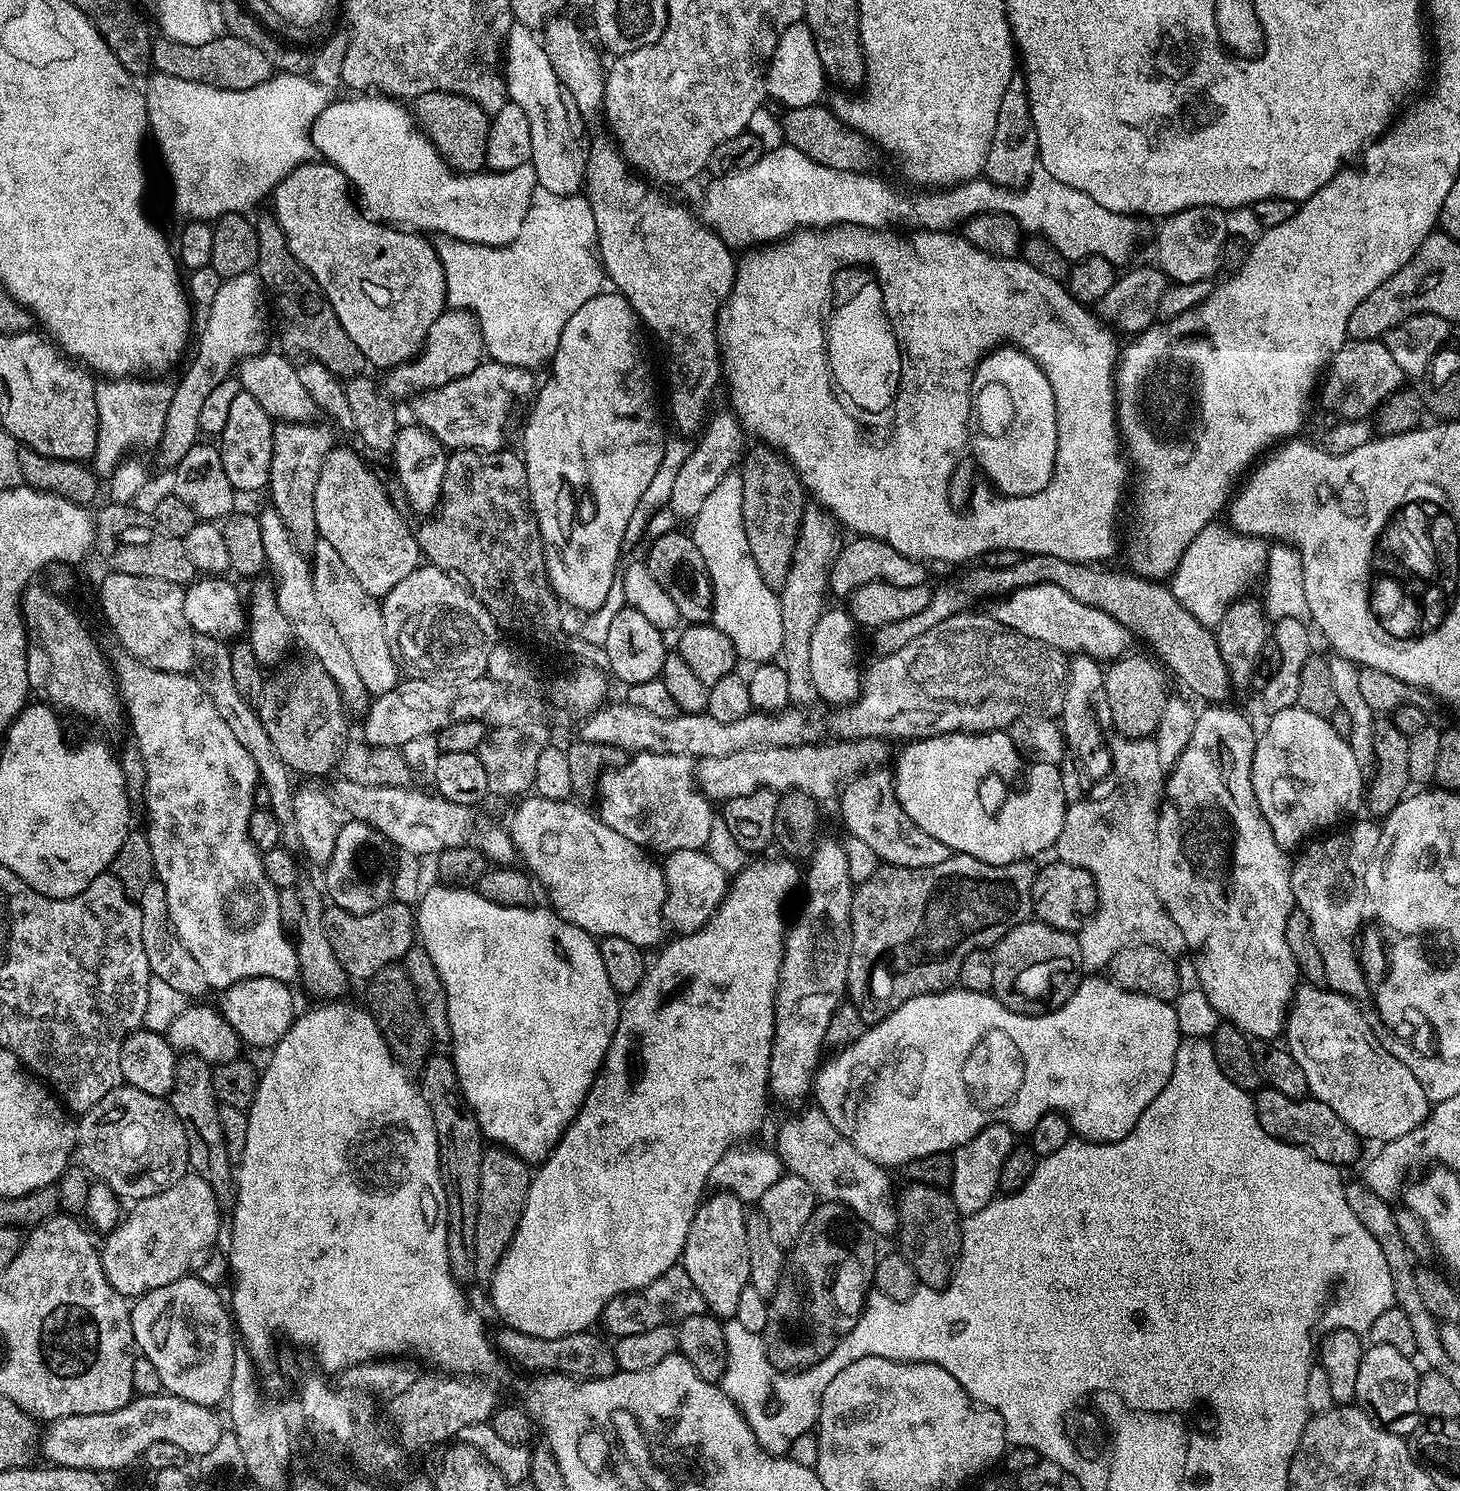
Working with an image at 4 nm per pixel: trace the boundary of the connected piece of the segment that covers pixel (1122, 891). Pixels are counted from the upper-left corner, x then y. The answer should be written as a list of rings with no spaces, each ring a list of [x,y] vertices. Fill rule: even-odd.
[[[1127,738],[1117,739],[1117,744],[1110,748],[1110,768],[1115,771],[1120,768],[1120,772],[1124,772],[1124,780],[1132,780],[1132,788],[1136,788],[1136,792],[1126,792],[1117,787],[1114,792],[1108,792],[1104,796],[1104,800],[1091,800],[1085,798],[1076,804],[1069,804],[1064,809],[1064,821],[1062,822],[1062,834],[1058,834],[1054,845],[1054,852],[1059,859],[1066,864],[1073,864],[1079,868],[1084,868],[1094,878],[1096,883],[1096,911],[1084,921],[1084,925],[1080,931],[1075,933],[1078,942],[1078,950],[1080,951],[1080,966],[1085,973],[1096,974],[1101,970],[1107,969],[1109,962],[1114,958],[1114,954],[1118,954],[1118,950],[1126,950],[1130,946],[1154,946],[1158,950],[1162,950],[1173,958],[1180,958],[1185,955],[1186,945],[1182,938],[1182,930],[1178,930],[1178,922],[1174,922],[1174,918],[1170,918],[1170,914],[1162,906],[1162,902],[1158,898],[1158,894],[1154,890],[1154,862],[1156,861],[1156,819],[1160,817],[1160,802],[1164,795],[1164,786],[1166,783],[1166,769],[1162,766],[1162,762],[1158,762],[1158,746],[1155,739],[1145,738],[1142,740],[1130,740]]]

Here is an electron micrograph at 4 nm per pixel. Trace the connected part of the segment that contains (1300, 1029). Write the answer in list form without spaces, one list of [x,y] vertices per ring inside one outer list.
[[[1301,983],[1288,1009],[1287,1036],[1286,1047],[1306,1074],[1311,1099],[1330,1106],[1365,1141],[1393,1140],[1428,1119],[1430,1101],[1418,1078],[1380,1045],[1362,1010],[1350,998],[1327,986]]]

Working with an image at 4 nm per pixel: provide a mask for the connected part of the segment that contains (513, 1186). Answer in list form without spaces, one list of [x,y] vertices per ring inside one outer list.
[[[503,1146],[485,1147],[482,1158],[482,1174],[478,1190],[478,1223],[474,1233],[474,1258],[477,1277],[491,1281],[492,1271],[498,1266],[502,1254],[510,1246],[526,1206],[526,1194],[530,1190],[533,1169],[527,1160]]]

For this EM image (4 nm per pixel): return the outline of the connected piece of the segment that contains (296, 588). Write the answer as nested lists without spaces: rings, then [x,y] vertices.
[[[264,506],[264,509],[258,512],[258,519],[262,528],[262,546],[266,550],[268,559],[267,567],[270,572],[272,568],[273,572],[271,575],[274,577],[278,610],[286,614],[286,622],[290,622],[295,639],[308,651],[305,653],[311,659],[322,662],[326,674],[334,678],[334,686],[338,686],[338,694],[342,698],[345,709],[349,713],[367,713],[370,693],[362,683],[362,677],[358,675],[358,669],[342,637],[339,636],[338,629],[330,623],[330,618],[322,610],[318,597],[314,595],[314,578],[309,557],[301,548],[294,546],[290,534],[286,531],[286,525],[283,524],[282,518],[278,518],[278,514],[272,507]]]

